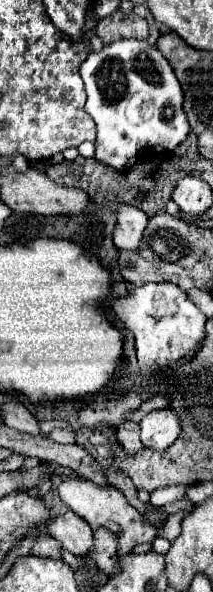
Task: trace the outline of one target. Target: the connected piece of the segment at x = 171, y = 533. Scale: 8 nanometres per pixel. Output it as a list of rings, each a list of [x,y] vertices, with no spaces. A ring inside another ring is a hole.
[[[178,511],[178,513],[170,515],[170,517],[162,523],[162,527],[158,529],[158,537],[168,539],[168,541],[174,541],[174,539],[180,535],[180,521],[182,521],[186,515],[188,515],[188,511]]]

